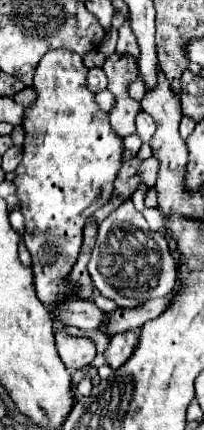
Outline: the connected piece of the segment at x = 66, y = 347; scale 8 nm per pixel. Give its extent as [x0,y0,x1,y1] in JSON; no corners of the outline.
[53,323,95,371]

